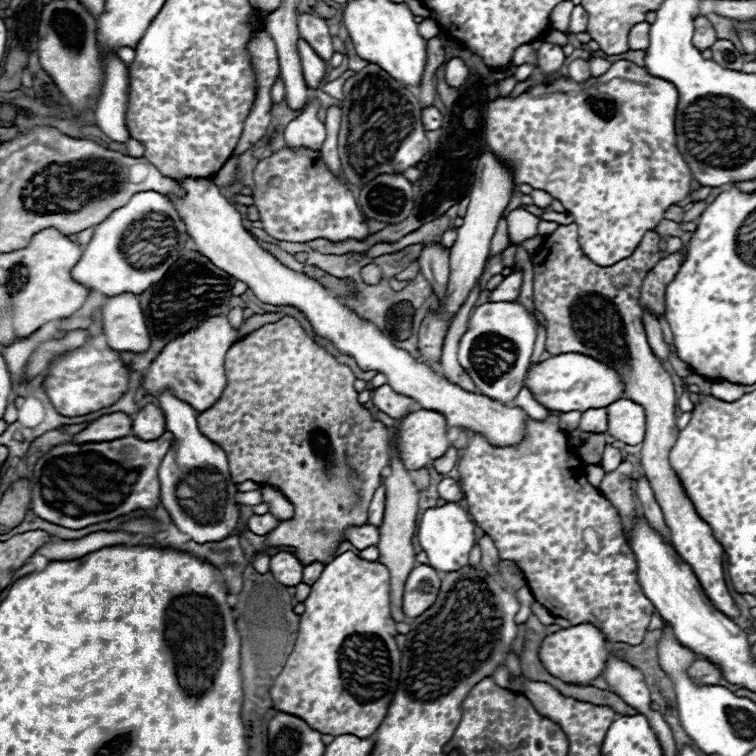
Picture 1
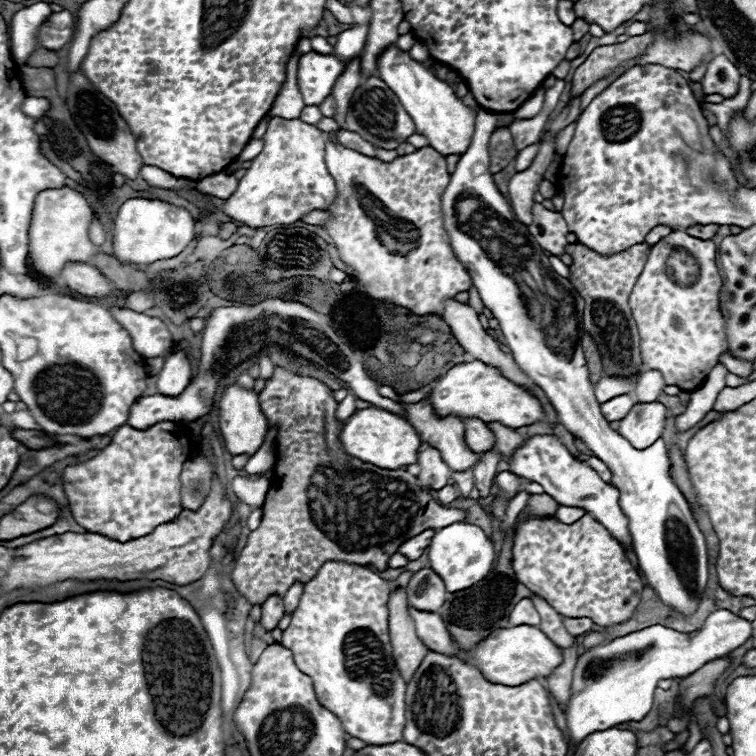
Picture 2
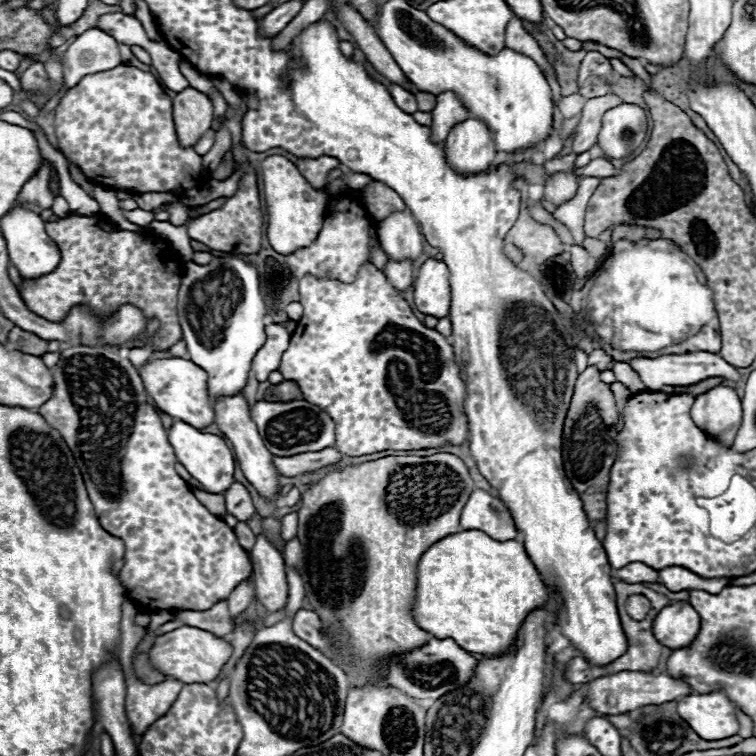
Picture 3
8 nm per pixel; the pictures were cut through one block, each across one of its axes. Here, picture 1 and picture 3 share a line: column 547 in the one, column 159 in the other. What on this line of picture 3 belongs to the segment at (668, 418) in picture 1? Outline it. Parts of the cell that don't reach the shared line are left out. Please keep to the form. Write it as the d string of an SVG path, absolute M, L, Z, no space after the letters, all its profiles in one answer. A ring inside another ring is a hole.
M70 214L46 224L46 234L58 244L62 260L50 274L40 278L20 282L20 298L30 312L44 320L60 322L68 314L68 308L76 304L90 306L96 314L108 316L120 304L136 304L150 318L160 320L160 328L152 336L144 336L142 342L134 346L150 346L156 350L168 350L172 344L182 340L178 312L176 312L176 292L180 288L182 264L172 252L170 244L156 236L140 236L136 232L118 230L106 216L78 216Z

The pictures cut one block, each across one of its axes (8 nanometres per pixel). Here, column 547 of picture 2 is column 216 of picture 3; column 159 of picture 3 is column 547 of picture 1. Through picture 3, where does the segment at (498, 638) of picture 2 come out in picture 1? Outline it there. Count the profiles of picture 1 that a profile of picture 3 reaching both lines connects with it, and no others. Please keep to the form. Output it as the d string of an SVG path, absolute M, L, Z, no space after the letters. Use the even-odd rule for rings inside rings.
M578 624L578 626L558 630L550 636L546 636L540 646L540 660L542 660L544 668L552 676L556 676L568 684L588 684L588 682L596 680L598 676L604 674L608 658L610 658L610 652L606 646L606 638L592 624Z

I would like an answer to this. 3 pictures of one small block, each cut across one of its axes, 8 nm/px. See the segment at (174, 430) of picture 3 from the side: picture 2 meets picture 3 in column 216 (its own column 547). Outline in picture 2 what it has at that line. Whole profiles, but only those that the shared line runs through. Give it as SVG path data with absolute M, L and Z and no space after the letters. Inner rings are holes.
M532 436L530 440L524 442L522 448L516 450L514 458L508 462L510 462L510 470L514 474L540 484L544 488L544 492L550 494L562 506L584 508L604 528L608 528L608 532L612 532L612 536L620 544L630 546L632 538L628 532L628 520L618 506L618 490L612 484L606 484L590 466L576 460L556 436Z

